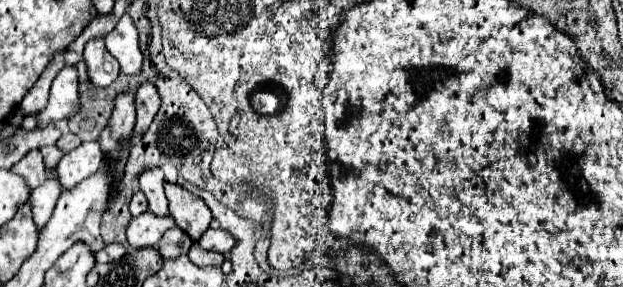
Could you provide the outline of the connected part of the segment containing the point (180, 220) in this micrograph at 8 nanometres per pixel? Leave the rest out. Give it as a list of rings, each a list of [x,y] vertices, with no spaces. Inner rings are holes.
[[[165,183],[165,195],[169,199],[169,213],[177,227],[181,227],[193,241],[199,241],[213,219],[207,205],[203,205],[203,199],[187,193],[187,189],[175,183]]]

